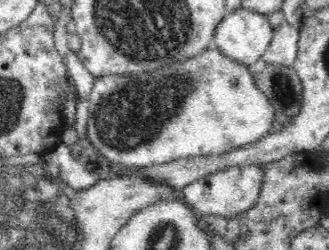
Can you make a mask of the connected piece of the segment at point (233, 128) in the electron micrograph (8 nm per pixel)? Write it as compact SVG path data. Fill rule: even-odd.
M212 45L193 58L155 72L96 78L93 92L88 96L90 105L86 137L110 163L123 164L129 170L149 169L149 166L180 159L220 155L241 149L271 132L269 130L276 112L269 99L257 88L253 70L225 56Z

